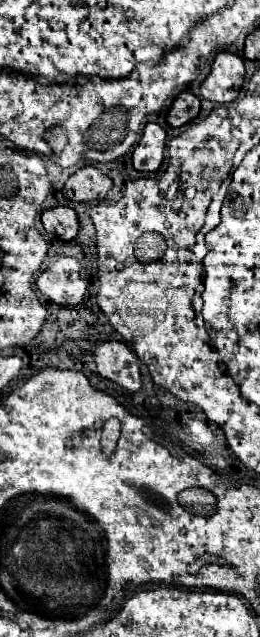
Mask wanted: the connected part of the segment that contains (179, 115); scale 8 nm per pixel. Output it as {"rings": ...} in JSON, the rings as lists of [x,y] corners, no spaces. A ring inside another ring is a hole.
{"rings":[[[184,91],[172,103],[166,121],[170,127],[182,127],[182,125],[190,123],[192,119],[196,119],[198,113],[200,113],[200,99],[194,93]]]}

